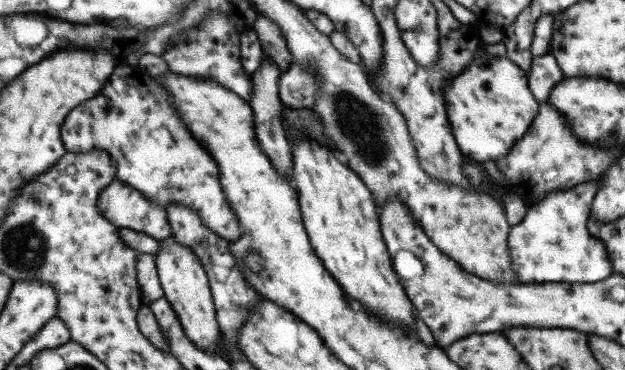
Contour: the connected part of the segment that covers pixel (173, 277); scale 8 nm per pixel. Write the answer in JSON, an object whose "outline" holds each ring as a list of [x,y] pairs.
{"outline":[[[174,237],[161,240],[163,248],[156,256],[156,267],[159,271],[161,284],[165,289],[165,298],[177,310],[182,325],[185,326],[186,335],[201,349],[217,351],[222,345],[223,335],[218,321],[217,306],[214,303],[209,274],[202,266],[202,261],[188,245],[182,245]]]}

